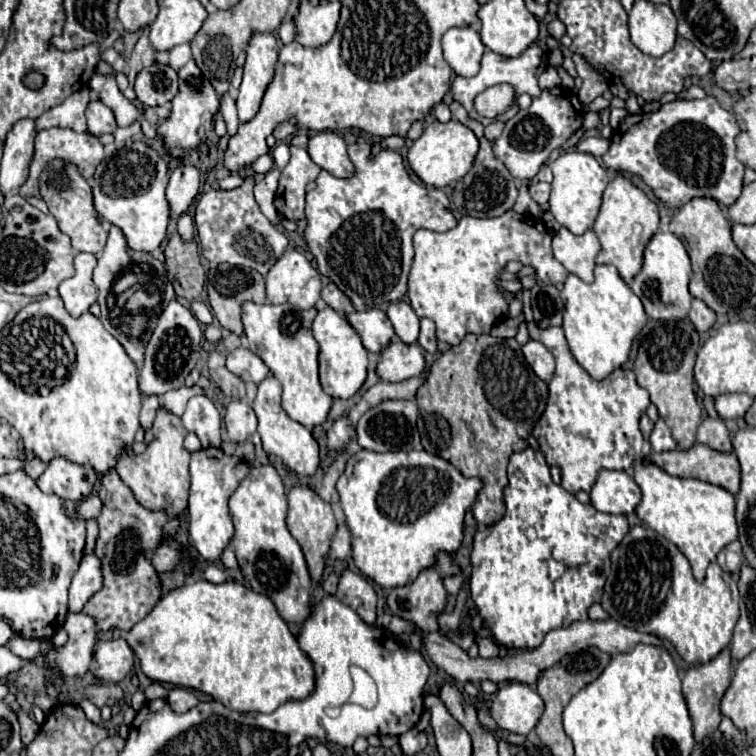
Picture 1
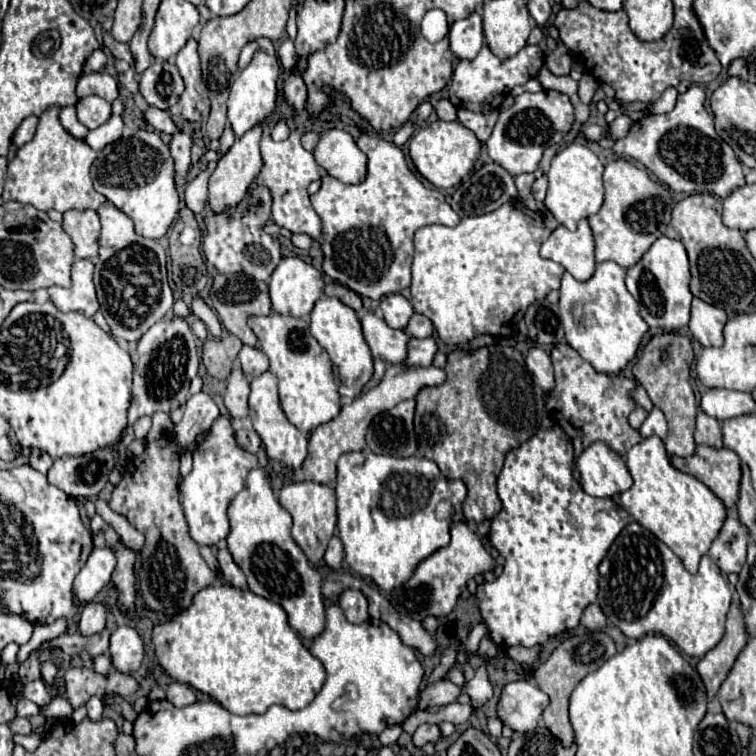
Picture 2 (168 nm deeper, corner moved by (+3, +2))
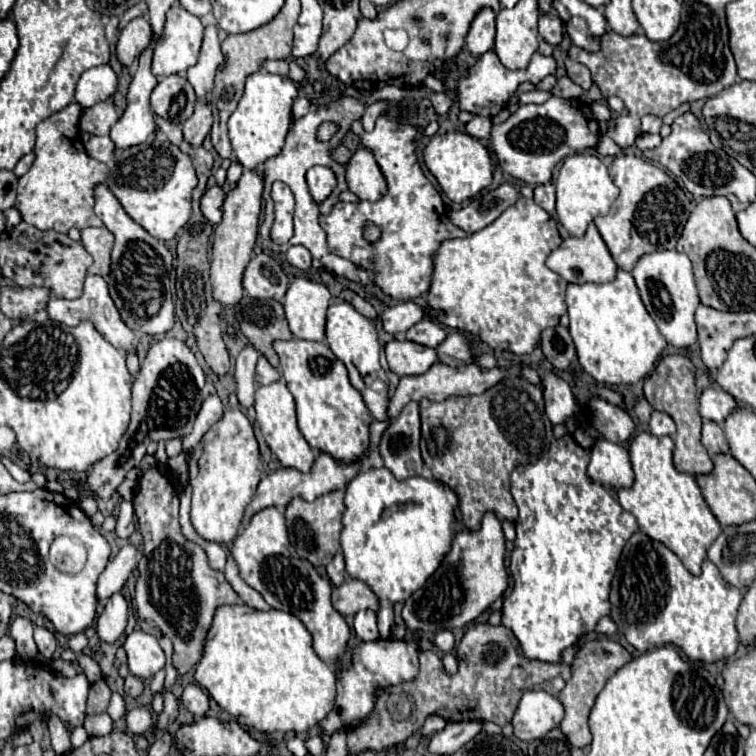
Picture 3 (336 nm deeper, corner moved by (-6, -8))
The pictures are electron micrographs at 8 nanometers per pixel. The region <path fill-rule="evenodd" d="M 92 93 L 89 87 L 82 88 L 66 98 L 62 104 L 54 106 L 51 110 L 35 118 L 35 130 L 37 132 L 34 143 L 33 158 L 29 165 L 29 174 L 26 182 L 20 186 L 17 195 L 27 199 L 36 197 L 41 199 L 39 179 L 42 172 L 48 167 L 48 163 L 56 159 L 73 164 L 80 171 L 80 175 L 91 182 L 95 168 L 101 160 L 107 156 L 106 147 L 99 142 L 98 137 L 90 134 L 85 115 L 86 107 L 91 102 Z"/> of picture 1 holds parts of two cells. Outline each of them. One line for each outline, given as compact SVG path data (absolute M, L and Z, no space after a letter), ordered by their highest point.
M89 87L74 92L62 104L35 118L36 132L53 127L68 128L80 133L88 132L85 110L92 97Z
M53 127L47 130L37 132L34 143L33 158L29 165L29 174L26 182L20 186L17 195L27 199L36 197L41 199L39 179L42 172L48 167L48 163L56 159L66 163L73 164L80 171L80 175L91 182L95 173L95 168L100 164L101 160L107 156L107 148L99 142L98 137L90 132L76 132L68 128Z

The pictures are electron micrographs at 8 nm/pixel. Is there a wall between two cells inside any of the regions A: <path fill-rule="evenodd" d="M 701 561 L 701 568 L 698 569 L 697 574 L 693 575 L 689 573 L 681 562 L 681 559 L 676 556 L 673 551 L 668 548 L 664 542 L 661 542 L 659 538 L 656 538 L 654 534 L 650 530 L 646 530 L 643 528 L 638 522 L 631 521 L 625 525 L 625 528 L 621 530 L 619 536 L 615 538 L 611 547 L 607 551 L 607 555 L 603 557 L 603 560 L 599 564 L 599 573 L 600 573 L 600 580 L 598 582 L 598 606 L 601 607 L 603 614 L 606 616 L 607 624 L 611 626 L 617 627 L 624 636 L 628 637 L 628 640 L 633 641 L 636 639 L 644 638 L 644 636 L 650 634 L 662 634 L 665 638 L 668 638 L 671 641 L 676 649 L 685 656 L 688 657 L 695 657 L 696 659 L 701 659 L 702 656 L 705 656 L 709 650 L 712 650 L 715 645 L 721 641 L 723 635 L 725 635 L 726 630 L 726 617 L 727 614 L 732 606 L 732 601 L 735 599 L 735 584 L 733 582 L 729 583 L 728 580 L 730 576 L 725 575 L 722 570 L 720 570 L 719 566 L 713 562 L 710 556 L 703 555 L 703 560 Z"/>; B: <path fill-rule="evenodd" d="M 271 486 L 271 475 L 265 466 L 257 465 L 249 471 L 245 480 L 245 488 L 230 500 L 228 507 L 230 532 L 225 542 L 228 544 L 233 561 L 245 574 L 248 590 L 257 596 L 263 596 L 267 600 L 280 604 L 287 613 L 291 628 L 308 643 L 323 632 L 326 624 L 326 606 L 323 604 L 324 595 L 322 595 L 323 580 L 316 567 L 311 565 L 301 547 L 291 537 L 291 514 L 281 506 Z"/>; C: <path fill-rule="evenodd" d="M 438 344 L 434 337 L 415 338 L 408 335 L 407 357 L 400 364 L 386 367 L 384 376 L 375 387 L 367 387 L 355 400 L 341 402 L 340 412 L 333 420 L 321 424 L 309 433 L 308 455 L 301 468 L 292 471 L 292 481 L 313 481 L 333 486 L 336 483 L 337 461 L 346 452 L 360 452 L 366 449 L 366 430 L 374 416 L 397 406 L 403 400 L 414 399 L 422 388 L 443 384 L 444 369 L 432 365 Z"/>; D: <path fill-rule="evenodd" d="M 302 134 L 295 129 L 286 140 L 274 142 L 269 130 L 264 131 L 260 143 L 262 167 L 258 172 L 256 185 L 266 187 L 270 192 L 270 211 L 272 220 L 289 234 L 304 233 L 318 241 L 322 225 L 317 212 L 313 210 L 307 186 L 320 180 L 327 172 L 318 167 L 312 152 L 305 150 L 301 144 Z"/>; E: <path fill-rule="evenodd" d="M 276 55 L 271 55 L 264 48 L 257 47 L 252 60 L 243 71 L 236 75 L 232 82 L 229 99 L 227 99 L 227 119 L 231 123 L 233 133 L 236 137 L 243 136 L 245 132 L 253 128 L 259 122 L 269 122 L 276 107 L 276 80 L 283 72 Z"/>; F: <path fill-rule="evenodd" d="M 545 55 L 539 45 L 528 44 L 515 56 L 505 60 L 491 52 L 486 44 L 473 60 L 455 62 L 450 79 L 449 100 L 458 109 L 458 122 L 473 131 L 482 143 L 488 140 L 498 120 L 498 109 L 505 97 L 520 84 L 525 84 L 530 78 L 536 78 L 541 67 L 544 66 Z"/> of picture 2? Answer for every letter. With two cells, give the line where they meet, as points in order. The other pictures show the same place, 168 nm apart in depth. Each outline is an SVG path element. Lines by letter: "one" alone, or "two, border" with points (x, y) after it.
A: one
B: one
C: two, border (401, 363), (409, 367), (432, 365)
D: one
E: one
F: two, border (458, 109), (464, 107), (476, 113), (487, 113), (492, 109), (497, 109)

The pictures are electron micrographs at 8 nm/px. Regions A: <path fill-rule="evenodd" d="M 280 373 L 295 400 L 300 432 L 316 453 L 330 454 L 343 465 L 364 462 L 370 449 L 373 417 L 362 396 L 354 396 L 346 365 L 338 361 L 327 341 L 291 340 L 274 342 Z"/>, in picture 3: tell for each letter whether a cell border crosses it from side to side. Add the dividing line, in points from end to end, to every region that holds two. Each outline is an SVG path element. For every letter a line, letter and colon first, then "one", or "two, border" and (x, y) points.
A: one

